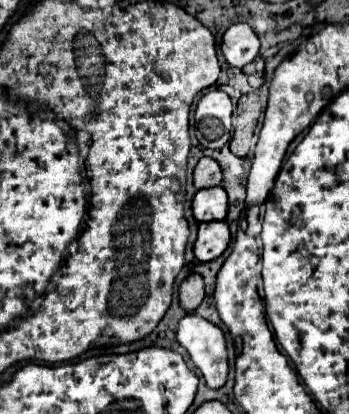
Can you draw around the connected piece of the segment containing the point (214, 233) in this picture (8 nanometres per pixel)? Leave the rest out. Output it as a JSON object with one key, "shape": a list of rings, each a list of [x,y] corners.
{"shape":[[[208,221],[200,223],[198,239],[194,243],[194,255],[198,261],[212,261],[220,257],[230,243],[228,223],[226,221]]]}

